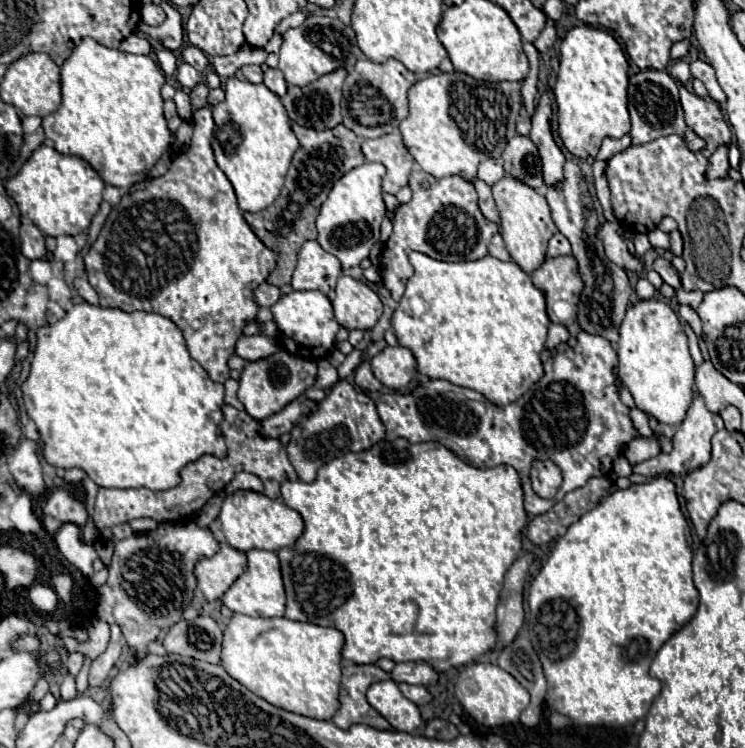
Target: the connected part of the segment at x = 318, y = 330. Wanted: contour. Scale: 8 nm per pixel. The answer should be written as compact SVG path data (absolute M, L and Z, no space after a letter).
M291 291L271 307L271 313L275 325L279 327L279 341L285 351L305 359L327 357L335 345L335 335L341 329L333 315L331 301L321 291Z

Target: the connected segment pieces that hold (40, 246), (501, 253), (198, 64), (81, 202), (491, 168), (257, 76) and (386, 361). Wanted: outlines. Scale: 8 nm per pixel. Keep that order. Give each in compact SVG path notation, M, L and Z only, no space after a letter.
M27 217L21 219L19 235L21 235L21 251L27 259L41 259L47 255L43 233Z
M499 233L493 235L493 239L491 239L491 243L489 243L489 255L491 255L491 257L497 257L497 259L501 259L501 261L509 261L509 259L511 259L509 253L507 253L507 249L505 249L503 237L501 237Z
M185 45L183 49L181 49L181 55L183 55L183 61L185 63L189 63L189 65L193 65L197 71L205 71L205 67L209 65L209 59L207 59L207 55L201 51L201 49L197 49L197 47L193 47L193 45Z
M49 145L37 147L23 163L19 173L5 185L7 195L13 197L21 215L27 215L45 235L79 235L87 231L93 215L99 211L105 183L99 173L79 157L65 157Z
M489 159L479 165L479 179L483 179L487 185L495 185L503 175L505 171L497 159Z
M243 65L241 67L241 73L251 83L261 83L263 81L263 71L261 71L259 65Z
M397 345L397 347L385 347L379 355L375 355L371 361L373 375L389 389L405 389L415 373L415 357L409 349Z

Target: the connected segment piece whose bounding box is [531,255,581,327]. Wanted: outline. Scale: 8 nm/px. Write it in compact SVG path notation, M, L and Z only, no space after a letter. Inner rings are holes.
M555 257L555 259L547 259L537 271L531 273L531 281L535 283L537 289L541 289L545 293L545 301L547 301L547 315L553 323L561 323L565 327L575 323L575 313L569 315L567 319L561 319L555 313L555 305L559 301L565 301L569 305L573 305L573 309L577 307L579 295L581 295L581 275L577 273L577 261L573 261L573 257Z

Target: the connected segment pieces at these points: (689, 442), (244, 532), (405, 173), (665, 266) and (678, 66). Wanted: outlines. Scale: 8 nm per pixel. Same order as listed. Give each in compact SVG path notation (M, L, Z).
M695 395L693 399L693 405L689 407L687 411L687 417L677 425L675 429L675 435L673 435L673 451L669 455L657 455L649 461L643 461L639 465L633 467L635 473L641 473L641 475L677 475L677 477L685 477L687 473L703 467L709 457L711 457L711 437L723 429L723 419L717 415L717 413L711 413L707 411L705 403L703 403L703 397L701 395Z
M239 489L235 493L229 493L221 505L221 513L217 519L221 523L221 531L227 537L227 543L239 551L249 549L279 551L283 547L291 547L303 533L303 519L297 511L293 511L281 501L269 499L267 495L255 491Z
M397 131L377 139L363 139L361 151L365 155L365 161L377 161L385 165L387 173L381 183L381 189L385 193L395 195L401 187L407 185L409 173L413 171L415 163Z
M657 257L655 263L653 263L653 269L663 277L665 283L669 283L673 289L679 289L681 287L681 279L679 279L679 273L677 269L671 265L671 261L663 259L663 257Z
M685 60L676 61L670 67L670 75L681 84L685 84L692 76L690 64Z

